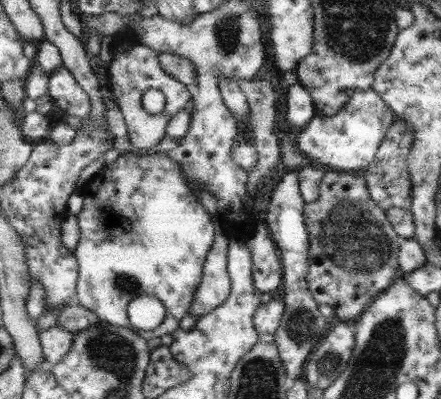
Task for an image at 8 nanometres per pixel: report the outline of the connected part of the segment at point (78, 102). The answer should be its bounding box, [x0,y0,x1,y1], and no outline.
[47,65,92,120]

